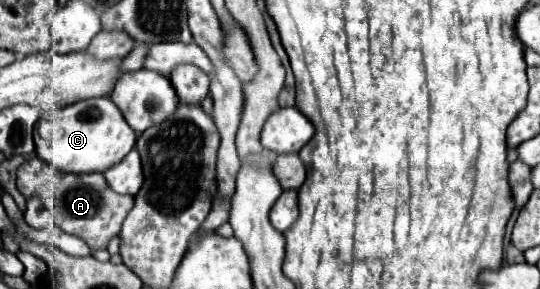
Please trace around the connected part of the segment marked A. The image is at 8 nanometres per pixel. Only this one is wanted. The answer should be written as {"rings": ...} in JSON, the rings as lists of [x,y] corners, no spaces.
{"rings":[[[38,157],[22,163],[18,167],[18,189],[24,197],[28,195],[52,195],[56,199],[56,225],[88,243],[90,249],[106,249],[110,239],[120,233],[122,221],[126,219],[128,211],[134,207],[132,195],[120,195],[112,191],[102,173],[62,173]]]}

